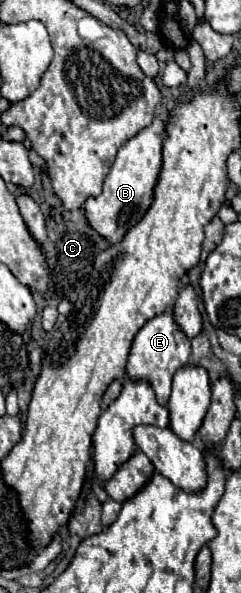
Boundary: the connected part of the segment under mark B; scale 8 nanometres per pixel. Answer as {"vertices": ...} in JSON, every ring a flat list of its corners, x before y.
{"vertices":[[156,118,148,128,144,128,140,134,136,134,118,150,116,160,104,178,102,194,90,196,86,200,84,204,86,220,110,244,120,242,124,238,124,232,128,232,128,228,132,228,132,224,136,224,148,210,148,204,152,202,152,188,156,186,156,176,160,172,162,142,164,142,164,122]]}

